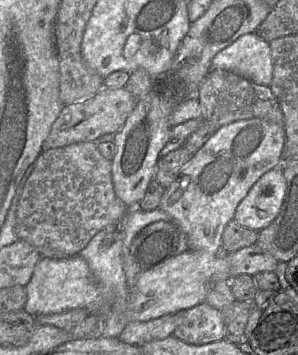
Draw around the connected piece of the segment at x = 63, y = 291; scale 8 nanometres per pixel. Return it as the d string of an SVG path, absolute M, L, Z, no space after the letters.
M80 255L60 259L41 258L25 290L27 301L23 310L33 316L59 314L74 309L95 313L103 306L99 287L87 262Z

